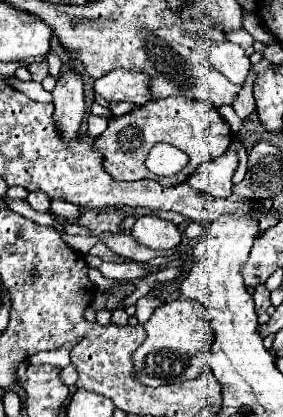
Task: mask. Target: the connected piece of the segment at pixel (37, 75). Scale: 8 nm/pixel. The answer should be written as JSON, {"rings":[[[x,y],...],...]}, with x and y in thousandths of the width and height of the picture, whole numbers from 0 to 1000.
{"rings":[[[155,144],[155,149],[106,149],[99,158],[92,158],[92,168],[113,177],[113,192],[120,197],[148,197],[163,182],[177,182],[177,173],[170,173],[170,149]]]}

